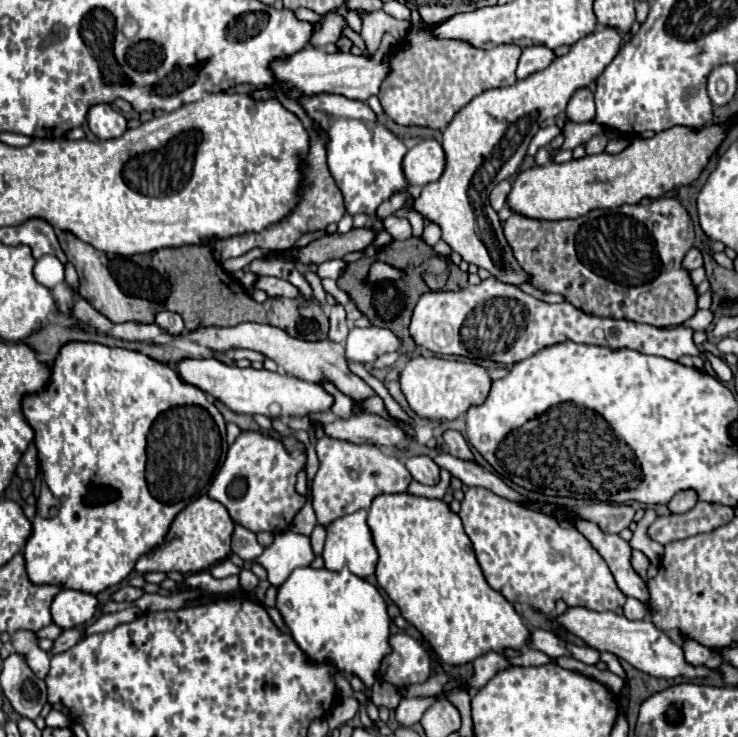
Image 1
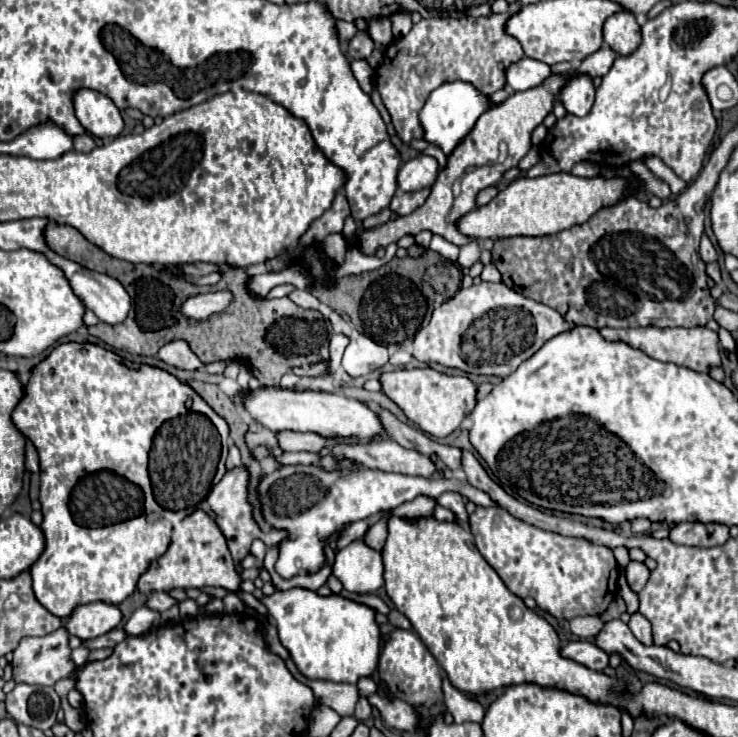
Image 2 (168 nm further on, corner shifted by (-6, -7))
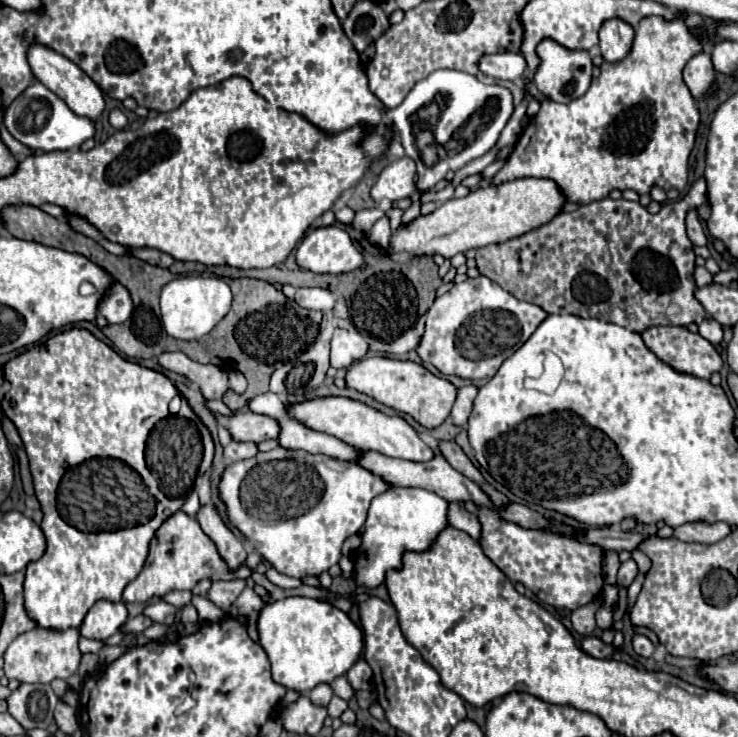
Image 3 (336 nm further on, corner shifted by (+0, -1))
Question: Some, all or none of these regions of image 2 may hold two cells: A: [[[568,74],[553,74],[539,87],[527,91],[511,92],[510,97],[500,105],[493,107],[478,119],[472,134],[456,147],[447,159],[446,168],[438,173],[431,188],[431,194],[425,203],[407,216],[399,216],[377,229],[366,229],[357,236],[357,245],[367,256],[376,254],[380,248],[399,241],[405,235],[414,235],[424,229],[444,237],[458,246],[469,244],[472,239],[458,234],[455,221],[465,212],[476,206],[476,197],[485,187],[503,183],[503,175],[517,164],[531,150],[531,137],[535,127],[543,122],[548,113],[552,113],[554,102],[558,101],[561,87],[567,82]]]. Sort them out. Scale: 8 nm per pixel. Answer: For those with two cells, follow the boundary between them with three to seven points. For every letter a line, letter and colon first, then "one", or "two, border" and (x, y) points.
A: one

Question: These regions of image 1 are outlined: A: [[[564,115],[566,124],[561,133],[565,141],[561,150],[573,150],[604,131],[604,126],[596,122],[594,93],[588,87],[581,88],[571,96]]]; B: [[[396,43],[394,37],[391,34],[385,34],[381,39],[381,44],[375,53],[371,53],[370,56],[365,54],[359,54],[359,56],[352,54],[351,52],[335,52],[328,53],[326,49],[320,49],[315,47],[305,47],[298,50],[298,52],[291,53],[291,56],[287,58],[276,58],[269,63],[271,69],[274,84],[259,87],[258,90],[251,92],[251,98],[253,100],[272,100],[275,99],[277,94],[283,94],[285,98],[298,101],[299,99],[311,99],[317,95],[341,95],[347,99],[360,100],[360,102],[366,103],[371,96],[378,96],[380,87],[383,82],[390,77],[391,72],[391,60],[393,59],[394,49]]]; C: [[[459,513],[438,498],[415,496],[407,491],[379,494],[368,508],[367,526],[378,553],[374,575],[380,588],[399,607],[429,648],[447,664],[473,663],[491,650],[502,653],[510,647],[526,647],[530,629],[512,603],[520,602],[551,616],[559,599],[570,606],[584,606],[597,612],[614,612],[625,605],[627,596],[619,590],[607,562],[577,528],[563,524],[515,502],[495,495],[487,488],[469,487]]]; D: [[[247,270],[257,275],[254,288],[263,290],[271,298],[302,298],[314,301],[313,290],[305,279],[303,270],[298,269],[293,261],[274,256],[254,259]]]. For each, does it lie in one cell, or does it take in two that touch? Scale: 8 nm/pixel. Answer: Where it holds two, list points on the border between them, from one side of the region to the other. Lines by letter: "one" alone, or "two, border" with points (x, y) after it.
A: two, border (566, 119), (577, 123), (595, 121)
B: one
C: two, border (458, 513), (464, 533), (471, 543), (476, 562), (484, 579), (511, 603)
D: two, border (256, 274), (273, 275), (286, 279), (298, 290), (300, 297)

